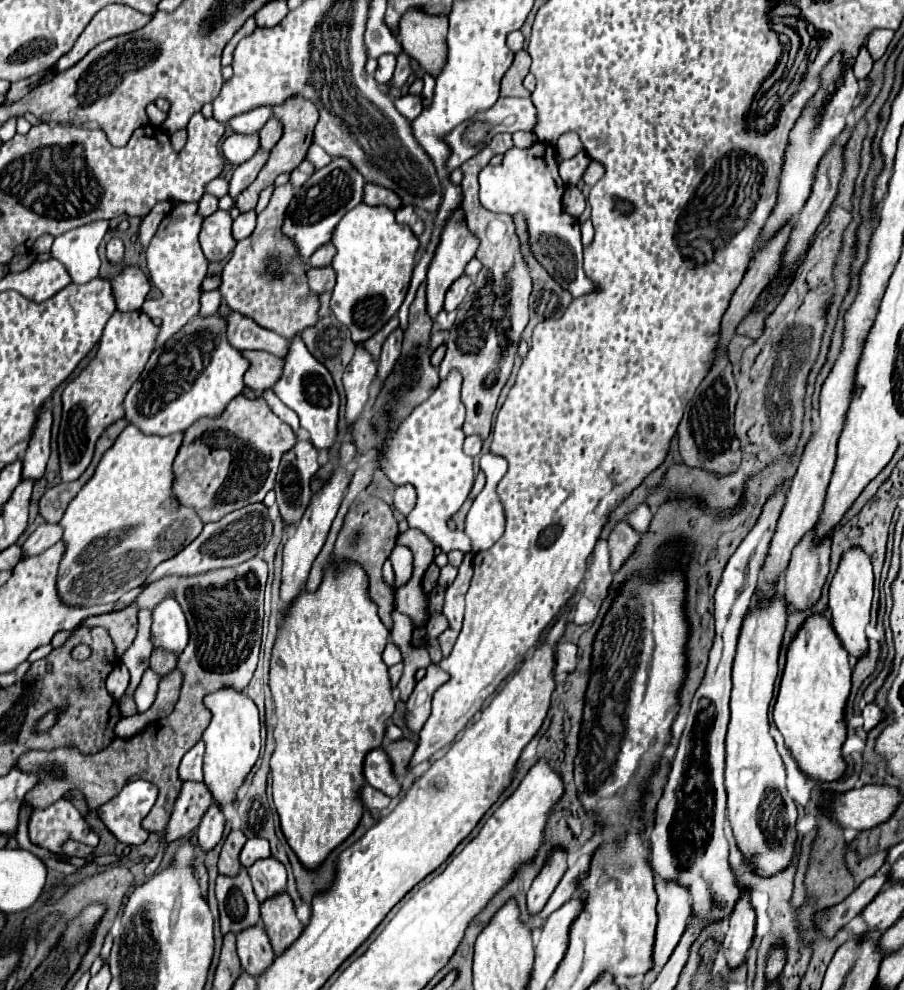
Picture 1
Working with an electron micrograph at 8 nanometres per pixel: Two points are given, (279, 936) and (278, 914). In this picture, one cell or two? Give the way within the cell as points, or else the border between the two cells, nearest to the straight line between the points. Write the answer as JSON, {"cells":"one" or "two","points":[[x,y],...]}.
{"cells":"one","points":[[277,925]]}

